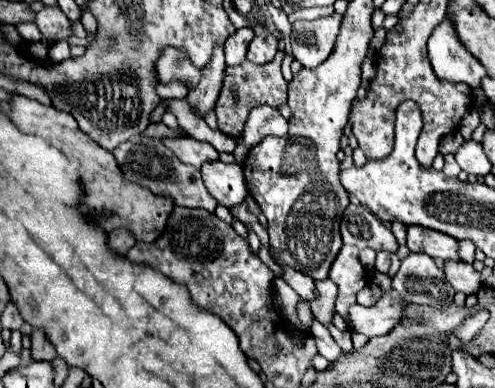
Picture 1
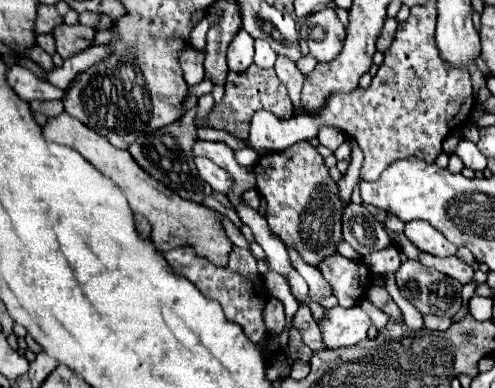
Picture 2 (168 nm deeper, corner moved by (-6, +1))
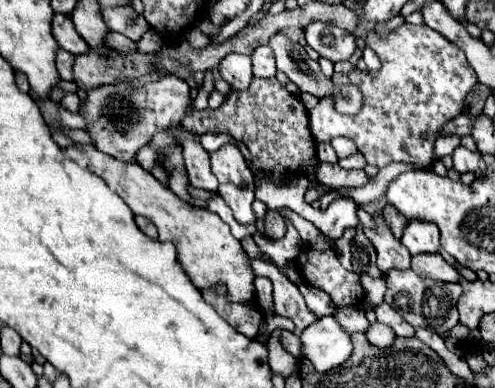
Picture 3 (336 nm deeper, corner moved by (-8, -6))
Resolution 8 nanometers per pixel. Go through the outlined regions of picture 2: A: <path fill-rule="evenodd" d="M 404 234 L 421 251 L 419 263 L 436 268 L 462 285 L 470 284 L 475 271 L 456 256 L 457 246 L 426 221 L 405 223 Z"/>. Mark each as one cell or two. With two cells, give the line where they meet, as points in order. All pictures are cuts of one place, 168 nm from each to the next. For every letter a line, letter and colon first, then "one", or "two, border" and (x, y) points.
A: two, border (421, 252), (439, 256), (455, 255)

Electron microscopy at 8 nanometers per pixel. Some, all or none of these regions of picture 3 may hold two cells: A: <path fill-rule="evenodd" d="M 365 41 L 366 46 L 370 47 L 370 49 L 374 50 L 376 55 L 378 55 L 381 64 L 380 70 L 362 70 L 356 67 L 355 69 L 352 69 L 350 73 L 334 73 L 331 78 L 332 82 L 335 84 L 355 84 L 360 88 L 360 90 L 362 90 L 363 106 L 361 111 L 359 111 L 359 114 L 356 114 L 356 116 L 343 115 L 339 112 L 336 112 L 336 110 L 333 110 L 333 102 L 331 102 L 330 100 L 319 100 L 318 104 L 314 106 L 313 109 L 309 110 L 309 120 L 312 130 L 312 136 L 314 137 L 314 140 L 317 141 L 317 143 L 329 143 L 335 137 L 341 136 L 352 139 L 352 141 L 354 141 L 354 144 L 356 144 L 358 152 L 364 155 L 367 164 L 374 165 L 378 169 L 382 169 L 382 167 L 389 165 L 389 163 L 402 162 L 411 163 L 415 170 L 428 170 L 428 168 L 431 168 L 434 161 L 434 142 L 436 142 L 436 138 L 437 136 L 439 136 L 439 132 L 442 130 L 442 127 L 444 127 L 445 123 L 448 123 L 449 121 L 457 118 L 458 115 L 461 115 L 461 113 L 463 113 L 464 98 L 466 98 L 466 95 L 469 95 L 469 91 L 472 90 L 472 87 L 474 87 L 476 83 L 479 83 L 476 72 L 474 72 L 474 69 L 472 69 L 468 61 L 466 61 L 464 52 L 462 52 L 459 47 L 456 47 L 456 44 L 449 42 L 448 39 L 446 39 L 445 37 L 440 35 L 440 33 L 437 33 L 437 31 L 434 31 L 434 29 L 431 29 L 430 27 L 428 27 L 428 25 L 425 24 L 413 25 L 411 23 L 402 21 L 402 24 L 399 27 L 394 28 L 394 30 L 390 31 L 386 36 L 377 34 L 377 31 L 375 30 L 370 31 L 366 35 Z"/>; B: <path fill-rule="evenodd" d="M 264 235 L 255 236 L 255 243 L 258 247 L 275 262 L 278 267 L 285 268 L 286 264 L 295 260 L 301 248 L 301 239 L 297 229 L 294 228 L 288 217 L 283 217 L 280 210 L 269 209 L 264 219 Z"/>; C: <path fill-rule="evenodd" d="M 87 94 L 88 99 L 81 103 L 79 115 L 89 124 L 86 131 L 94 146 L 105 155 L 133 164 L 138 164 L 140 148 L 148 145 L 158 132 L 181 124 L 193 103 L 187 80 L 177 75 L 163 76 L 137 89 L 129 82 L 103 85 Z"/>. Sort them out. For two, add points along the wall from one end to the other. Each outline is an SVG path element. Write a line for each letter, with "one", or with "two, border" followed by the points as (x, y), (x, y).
A: one
B: two, border (285, 217), (284, 223), (286, 228), (282, 236), (276, 240), (271, 240), (263, 235)
C: one

